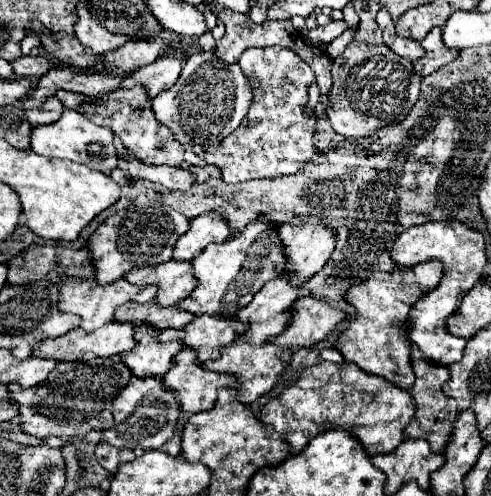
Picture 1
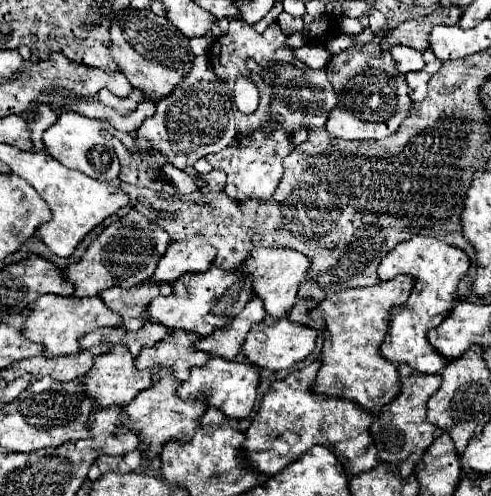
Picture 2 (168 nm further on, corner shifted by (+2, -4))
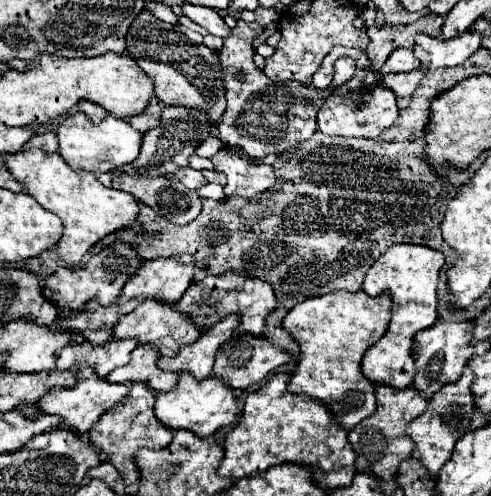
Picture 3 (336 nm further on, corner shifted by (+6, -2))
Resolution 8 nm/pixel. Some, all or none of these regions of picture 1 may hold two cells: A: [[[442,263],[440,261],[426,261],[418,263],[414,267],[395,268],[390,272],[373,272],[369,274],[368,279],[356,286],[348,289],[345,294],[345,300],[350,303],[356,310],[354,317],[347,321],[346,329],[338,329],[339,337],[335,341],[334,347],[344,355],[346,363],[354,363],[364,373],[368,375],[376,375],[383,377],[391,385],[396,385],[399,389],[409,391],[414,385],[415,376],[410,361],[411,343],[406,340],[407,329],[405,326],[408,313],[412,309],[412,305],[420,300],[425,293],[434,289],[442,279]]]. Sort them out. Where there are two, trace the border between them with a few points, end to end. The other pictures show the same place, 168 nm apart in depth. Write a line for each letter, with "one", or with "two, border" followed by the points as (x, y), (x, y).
A: one

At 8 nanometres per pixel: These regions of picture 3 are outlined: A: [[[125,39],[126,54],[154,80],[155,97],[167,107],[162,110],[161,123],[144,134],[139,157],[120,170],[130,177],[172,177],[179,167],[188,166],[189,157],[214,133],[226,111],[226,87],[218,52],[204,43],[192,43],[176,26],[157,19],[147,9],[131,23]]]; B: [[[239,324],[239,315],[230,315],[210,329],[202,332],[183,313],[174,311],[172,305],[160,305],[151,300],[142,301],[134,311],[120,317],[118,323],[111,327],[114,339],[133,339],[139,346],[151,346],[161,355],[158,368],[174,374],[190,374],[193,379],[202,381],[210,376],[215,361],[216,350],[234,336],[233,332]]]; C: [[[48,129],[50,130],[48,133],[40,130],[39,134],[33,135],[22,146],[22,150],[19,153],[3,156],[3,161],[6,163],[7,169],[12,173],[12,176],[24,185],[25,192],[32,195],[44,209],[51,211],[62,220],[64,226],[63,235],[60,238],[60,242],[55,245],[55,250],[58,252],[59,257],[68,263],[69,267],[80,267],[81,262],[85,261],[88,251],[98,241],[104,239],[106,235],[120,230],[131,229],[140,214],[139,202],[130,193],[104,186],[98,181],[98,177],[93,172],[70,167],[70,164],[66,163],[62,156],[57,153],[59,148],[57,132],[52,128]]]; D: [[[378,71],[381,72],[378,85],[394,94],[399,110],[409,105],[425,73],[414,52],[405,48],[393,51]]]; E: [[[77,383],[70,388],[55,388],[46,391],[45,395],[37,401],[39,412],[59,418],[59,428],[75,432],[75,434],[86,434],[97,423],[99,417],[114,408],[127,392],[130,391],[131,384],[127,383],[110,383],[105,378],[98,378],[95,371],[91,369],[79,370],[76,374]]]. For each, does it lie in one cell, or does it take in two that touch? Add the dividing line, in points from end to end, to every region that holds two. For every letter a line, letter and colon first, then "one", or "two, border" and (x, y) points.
A: two, border (167, 106), (172, 104), (201, 110), (206, 115), (206, 121), (214, 128)
B: two, border (203, 332), (174, 356), (161, 358)
C: two, border (22, 150), (37, 147), (49, 152), (56, 152)
D: two, border (421, 69), (401, 72), (381, 74)
E: one

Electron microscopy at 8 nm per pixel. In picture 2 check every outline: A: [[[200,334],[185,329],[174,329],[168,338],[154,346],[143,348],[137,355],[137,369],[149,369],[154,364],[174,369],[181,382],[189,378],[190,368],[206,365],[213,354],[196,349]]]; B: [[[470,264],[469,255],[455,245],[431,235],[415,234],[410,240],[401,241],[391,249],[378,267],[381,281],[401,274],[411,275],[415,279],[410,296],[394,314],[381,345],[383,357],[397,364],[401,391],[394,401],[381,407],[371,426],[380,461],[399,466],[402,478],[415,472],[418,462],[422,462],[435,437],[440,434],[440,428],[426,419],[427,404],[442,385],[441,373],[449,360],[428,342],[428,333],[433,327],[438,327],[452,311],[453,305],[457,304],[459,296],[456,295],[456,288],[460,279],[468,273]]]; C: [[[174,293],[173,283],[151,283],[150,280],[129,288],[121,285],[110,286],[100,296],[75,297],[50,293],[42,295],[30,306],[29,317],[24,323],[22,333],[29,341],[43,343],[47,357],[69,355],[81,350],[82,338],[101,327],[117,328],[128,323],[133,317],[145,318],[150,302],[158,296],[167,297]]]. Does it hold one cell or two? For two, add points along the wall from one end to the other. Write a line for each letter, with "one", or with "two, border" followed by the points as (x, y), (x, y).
A: one
B: two, border (397, 364), (407, 362), (419, 372), (440, 375)
C: two, border (100, 296), (122, 317), (124, 324)

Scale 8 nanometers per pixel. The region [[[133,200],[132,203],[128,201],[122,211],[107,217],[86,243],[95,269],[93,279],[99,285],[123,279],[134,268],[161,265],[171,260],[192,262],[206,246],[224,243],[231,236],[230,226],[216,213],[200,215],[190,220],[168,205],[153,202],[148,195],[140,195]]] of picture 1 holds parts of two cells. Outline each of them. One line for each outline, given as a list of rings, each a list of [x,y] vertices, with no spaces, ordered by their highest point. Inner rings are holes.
[[[140,195],[133,200],[132,203],[128,201],[122,211],[107,217],[86,243],[95,269],[93,279],[99,282],[99,285],[123,279],[131,269],[141,269],[171,261],[176,241],[190,228],[191,220],[184,214],[168,205],[153,202],[148,195],[146,197]]]
[[[216,213],[200,215],[190,221],[190,228],[176,241],[173,261],[190,261],[213,243],[224,243],[231,236],[230,226]]]

